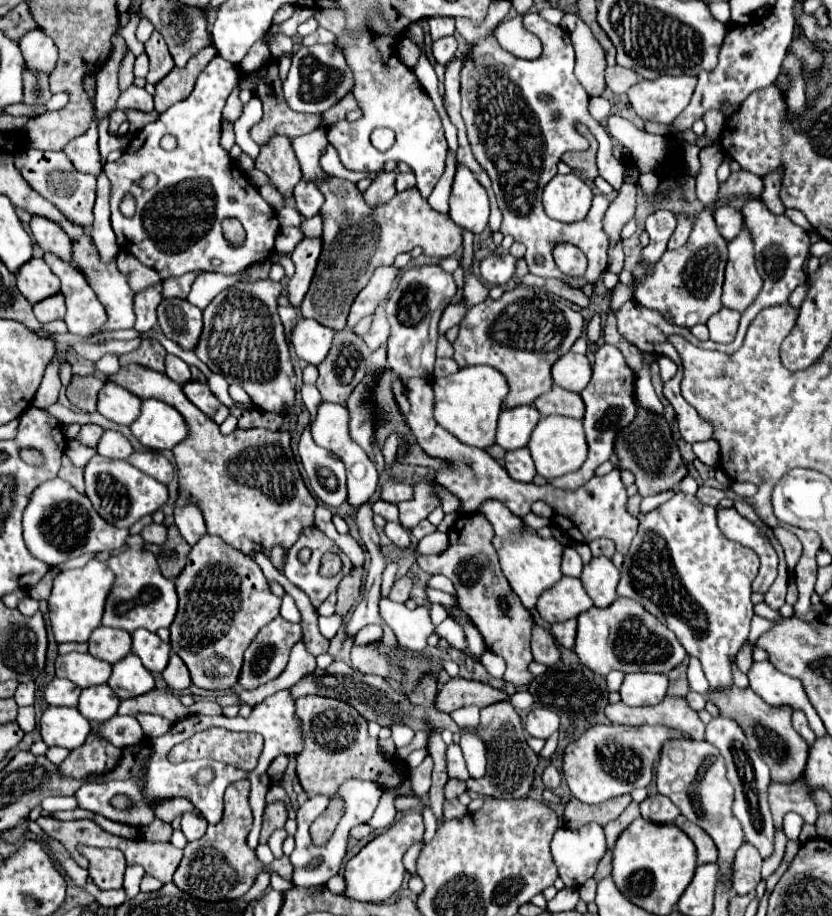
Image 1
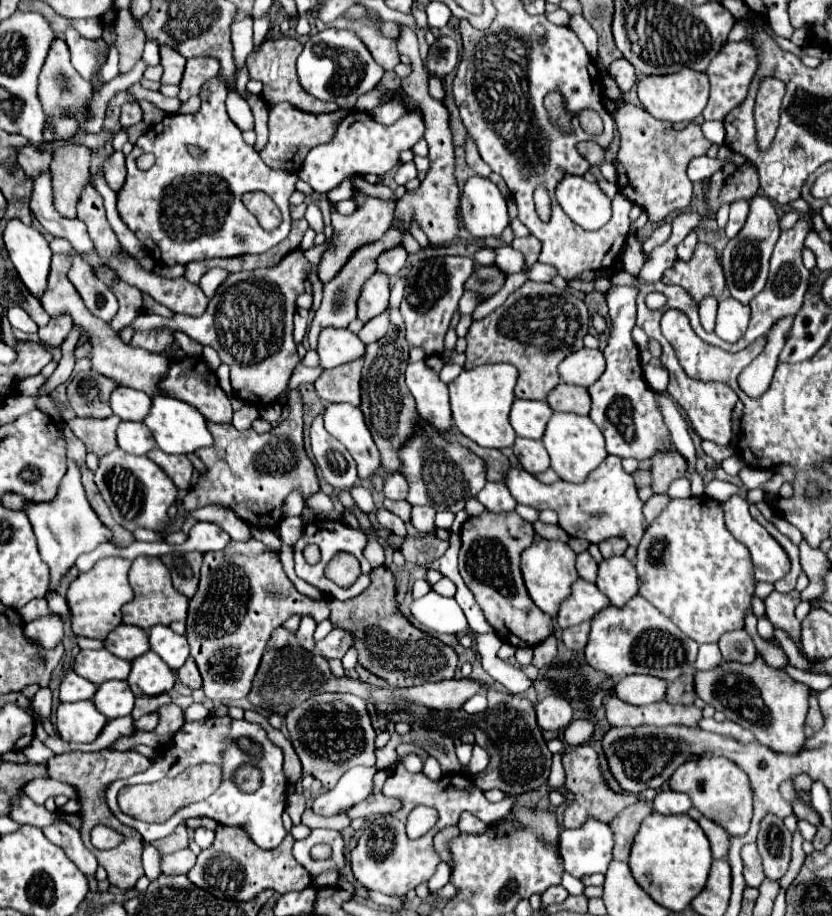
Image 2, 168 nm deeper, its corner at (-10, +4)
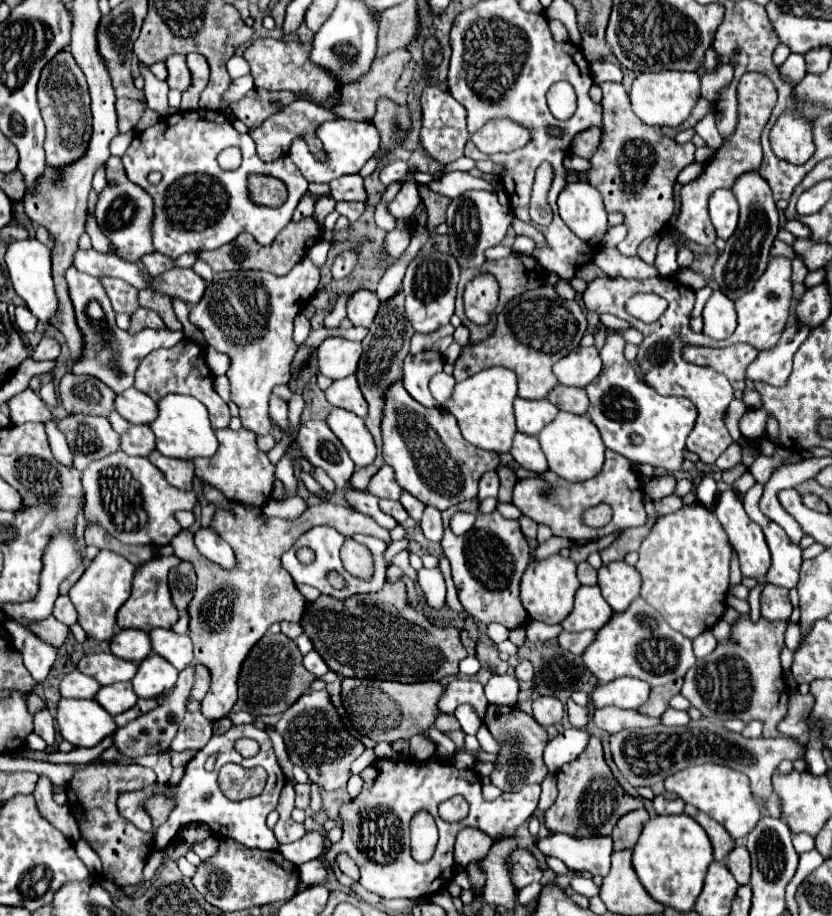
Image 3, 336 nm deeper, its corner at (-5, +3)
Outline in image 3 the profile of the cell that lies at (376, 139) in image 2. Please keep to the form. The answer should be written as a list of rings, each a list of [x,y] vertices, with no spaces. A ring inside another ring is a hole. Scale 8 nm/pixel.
[[[350,119],[324,121],[320,127],[316,127],[316,131],[318,131],[316,133],[318,139],[324,143],[324,151],[328,153],[328,161],[326,163],[318,163],[312,153],[302,153],[302,151],[306,151],[304,137],[296,137],[294,143],[290,145],[290,151],[288,151],[288,157],[296,163],[300,173],[308,181],[314,181],[314,183],[330,183],[336,177],[358,173],[364,167],[364,163],[378,151],[380,135],[372,127],[371,121],[350,121]]]

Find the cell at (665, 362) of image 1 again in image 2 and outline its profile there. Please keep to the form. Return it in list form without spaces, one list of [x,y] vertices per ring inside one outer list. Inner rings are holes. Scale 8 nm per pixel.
[[[645,364],[643,370],[645,370],[645,378],[647,378],[649,386],[655,392],[665,392],[667,390],[667,384],[669,384],[669,372],[667,372],[667,368]]]

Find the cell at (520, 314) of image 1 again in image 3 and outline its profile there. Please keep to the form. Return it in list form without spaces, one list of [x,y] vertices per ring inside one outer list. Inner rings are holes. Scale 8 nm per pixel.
[[[552,285],[526,291],[512,299],[498,315],[496,331],[478,345],[468,345],[454,365],[454,379],[462,381],[484,367],[502,365],[518,375],[518,395],[522,399],[542,399],[556,385],[558,379],[552,373],[552,365],[580,345],[586,331],[586,317],[576,301],[564,301],[558,297]]]

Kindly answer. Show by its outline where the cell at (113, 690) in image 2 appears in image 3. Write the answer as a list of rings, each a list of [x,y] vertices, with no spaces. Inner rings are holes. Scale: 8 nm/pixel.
[[[114,683],[114,685],[106,685],[98,691],[96,701],[110,713],[110,715],[118,715],[124,713],[128,709],[132,709],[138,701],[132,683]]]

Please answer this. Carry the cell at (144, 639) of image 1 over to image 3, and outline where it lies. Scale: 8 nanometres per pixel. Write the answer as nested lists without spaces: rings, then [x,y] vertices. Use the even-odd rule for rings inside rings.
[[[154,629],[150,631],[152,651],[168,659],[178,671],[182,671],[192,659],[192,639],[188,635],[178,635],[170,629]]]

